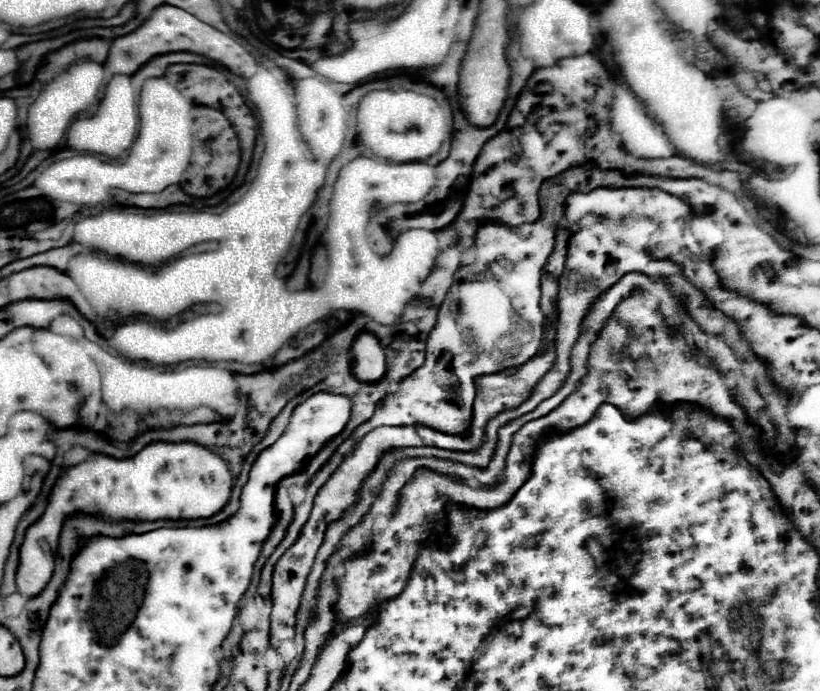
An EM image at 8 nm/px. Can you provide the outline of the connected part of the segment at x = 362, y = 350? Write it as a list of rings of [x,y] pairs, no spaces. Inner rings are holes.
[[[361,331],[351,345],[351,371],[361,381],[379,381],[385,373],[385,351],[375,333]]]

